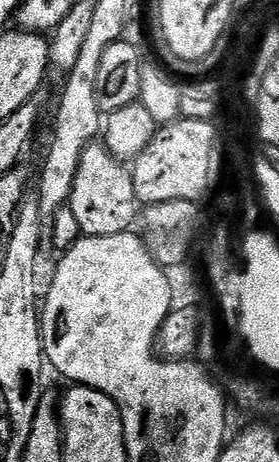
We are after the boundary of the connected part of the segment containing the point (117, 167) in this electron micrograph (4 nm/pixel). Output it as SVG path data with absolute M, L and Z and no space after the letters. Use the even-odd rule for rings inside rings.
M96 142L81 154L77 176L73 178L73 190L69 206L77 218L77 226L83 236L112 236L128 231L137 220L137 201L133 190L133 178L119 160L102 143Z

